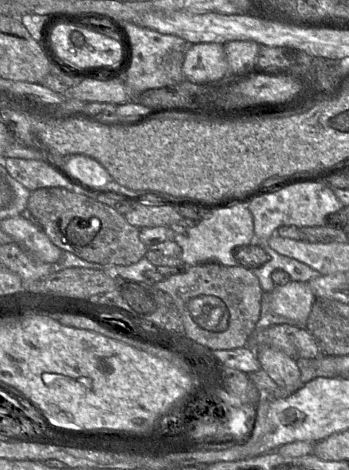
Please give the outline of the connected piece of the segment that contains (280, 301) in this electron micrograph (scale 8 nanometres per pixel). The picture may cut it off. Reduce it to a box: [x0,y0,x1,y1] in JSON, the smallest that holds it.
[269,281,316,326]

